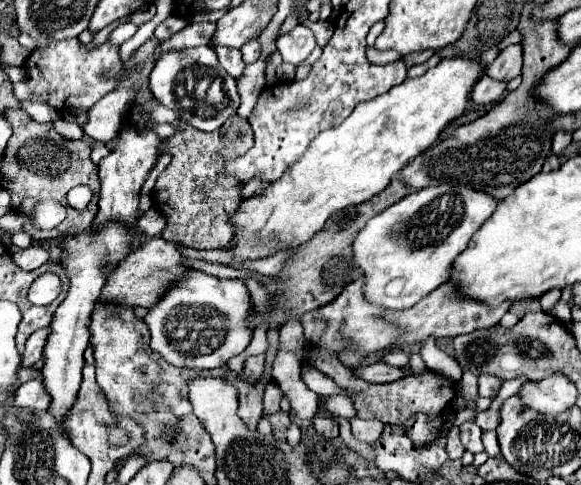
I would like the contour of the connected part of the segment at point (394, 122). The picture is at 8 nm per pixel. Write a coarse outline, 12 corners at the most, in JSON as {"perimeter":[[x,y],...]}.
{"perimeter":[[441,60],[321,132],[231,216],[241,264],[385,190],[485,68]]}

